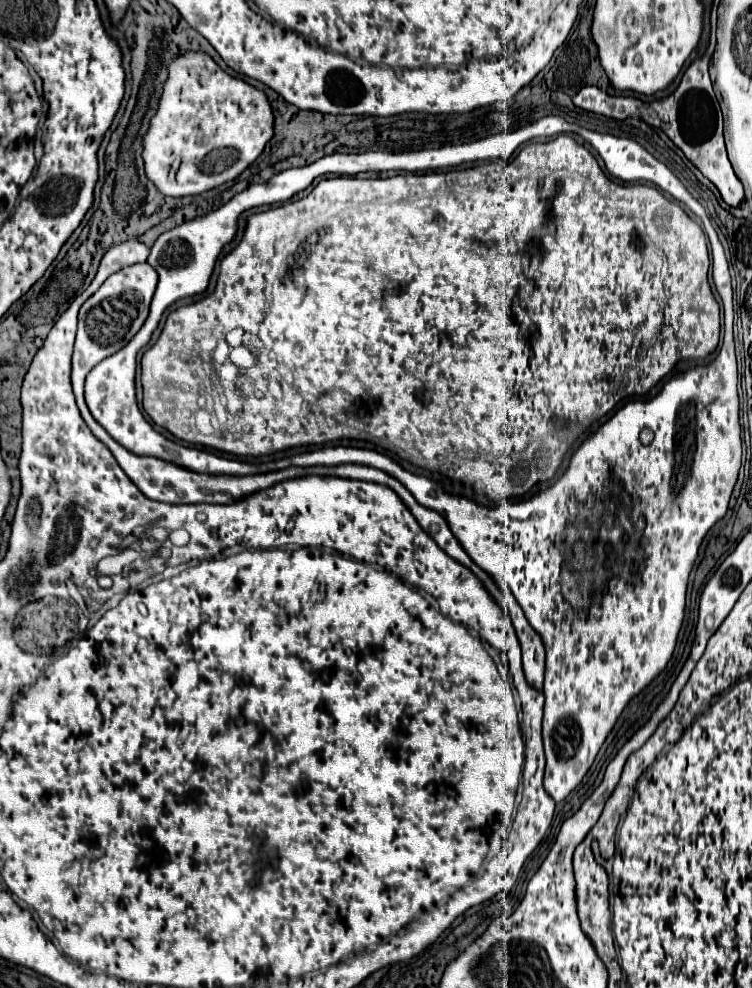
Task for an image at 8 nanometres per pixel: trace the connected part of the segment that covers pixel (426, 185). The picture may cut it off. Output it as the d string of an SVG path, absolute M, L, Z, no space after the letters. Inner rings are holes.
M559 135L547 143L529 143L525 145L515 159L509 161L487 161L471 169L453 169L453 171L443 171L443 173L407 173L407 175L395 175L387 179L361 179L361 177L333 177L333 179L321 179L315 189L293 203L285 203L279 207L273 207L263 213L255 213L247 219L245 233L239 241L239 245L229 251L221 259L221 273L215 291L197 303L183 305L169 313L165 327L161 331L161 337L157 343L145 351L141 359L141 383L143 383L143 409L147 415L163 429L173 433L177 439L183 439L193 445L217 449L223 453L231 453L237 457L265 457L273 455L285 449L293 447L305 447L305 445L323 445L323 443L333 443L341 439L355 439L355 441L367 441L373 443L385 451L391 451L399 455L401 459L413 463L415 467L427 469L431 473L441 473L443 477L451 479L453 483L463 483L469 485L475 493L487 497L493 503L501 503L505 499L521 497L529 493L537 483L545 483L555 477L557 469L561 467L565 453L571 449L575 439L583 435L595 421L605 417L609 411L613 411L619 403L631 397L643 397L647 395L665 375L669 375L679 361L689 361L689 359L705 359L709 357L719 343L721 330L720 306L717 305L709 281L707 281L707 269L709 269L709 253L707 253L707 237L703 229L687 217L687 213L677 205L677 202L667 197L663 197L655 187L649 185L623 185L623 183L613 183L605 177L605 173L599 169L595 157L579 145L575 139L569 135ZM237 374L249 374L251 379L248 383L238 383Z

